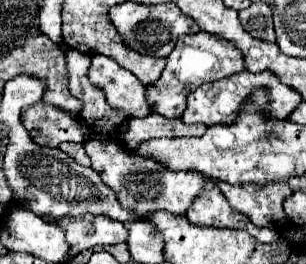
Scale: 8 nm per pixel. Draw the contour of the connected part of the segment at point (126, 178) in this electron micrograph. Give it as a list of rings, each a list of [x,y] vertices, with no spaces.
[[[92,137],[84,143],[86,155],[92,159],[92,169],[100,173],[102,181],[116,193],[122,209],[132,209],[136,217],[144,217],[144,213],[168,211],[174,215],[186,215],[186,209],[204,189],[206,179],[196,171],[170,171],[158,161],[136,157],[126,147],[116,145],[114,139]]]

